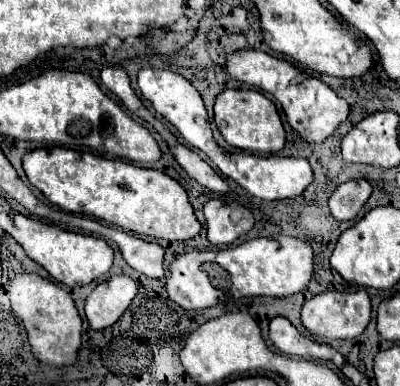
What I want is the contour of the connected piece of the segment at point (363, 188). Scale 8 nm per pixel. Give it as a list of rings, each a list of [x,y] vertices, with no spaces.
[[[350,179],[342,185],[336,187],[336,191],[332,193],[328,205],[330,205],[330,213],[338,219],[338,221],[350,221],[358,215],[358,211],[362,209],[362,205],[366,203],[366,199],[370,197],[372,187],[366,179]]]

